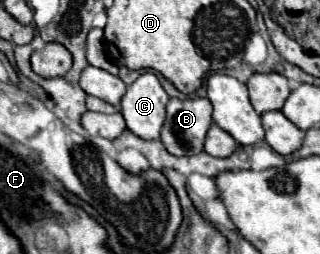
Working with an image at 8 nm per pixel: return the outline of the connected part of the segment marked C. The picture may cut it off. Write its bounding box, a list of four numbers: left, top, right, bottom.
[122,71,168,139]

